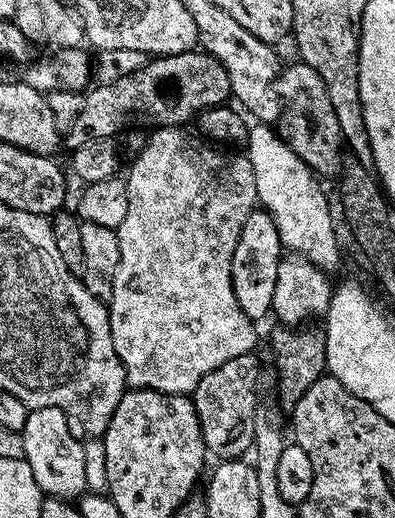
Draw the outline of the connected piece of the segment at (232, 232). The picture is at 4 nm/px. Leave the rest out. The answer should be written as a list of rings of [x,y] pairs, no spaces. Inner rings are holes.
[[[156,127],[147,140],[147,145],[139,157],[131,164],[131,169],[125,173],[127,189],[129,190],[129,211],[118,228],[119,245],[121,246],[121,262],[117,262],[117,274],[113,278],[113,286],[109,297],[111,313],[111,333],[113,348],[123,363],[127,375],[127,383],[131,388],[148,388],[169,394],[194,393],[195,387],[209,374],[209,370],[217,370],[221,362],[229,362],[229,358],[248,355],[255,344],[256,325],[241,310],[237,302],[237,294],[233,294],[233,250],[237,250],[237,238],[241,238],[241,229],[245,227],[245,218],[256,211],[259,204],[257,194],[257,178],[253,178],[253,166],[246,154],[235,150],[224,150],[206,139],[195,136],[186,127]]]

